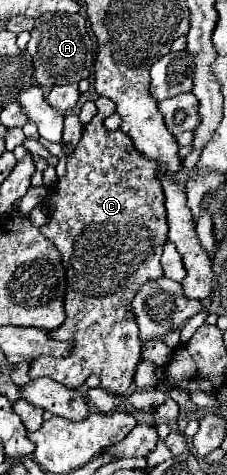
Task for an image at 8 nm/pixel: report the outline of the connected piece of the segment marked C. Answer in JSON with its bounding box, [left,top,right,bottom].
[30,98,168,394]

